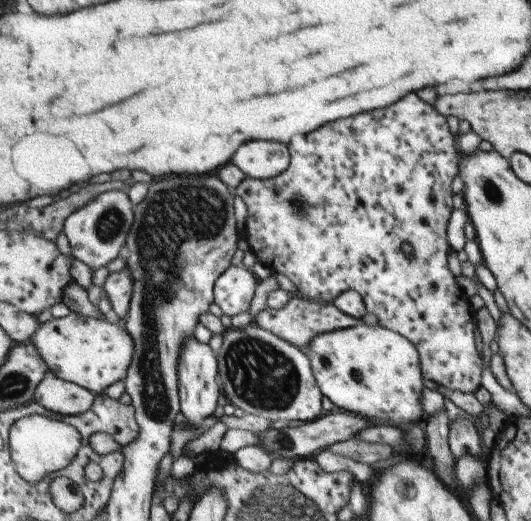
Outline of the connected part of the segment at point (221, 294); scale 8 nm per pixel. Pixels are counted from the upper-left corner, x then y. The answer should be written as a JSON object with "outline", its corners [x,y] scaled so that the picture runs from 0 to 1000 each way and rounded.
{"outline":[[[458,509],[435,511],[405,545],[407,582],[420,593],[422,603],[433,608],[465,599],[476,583],[488,541],[469,514]]]}

